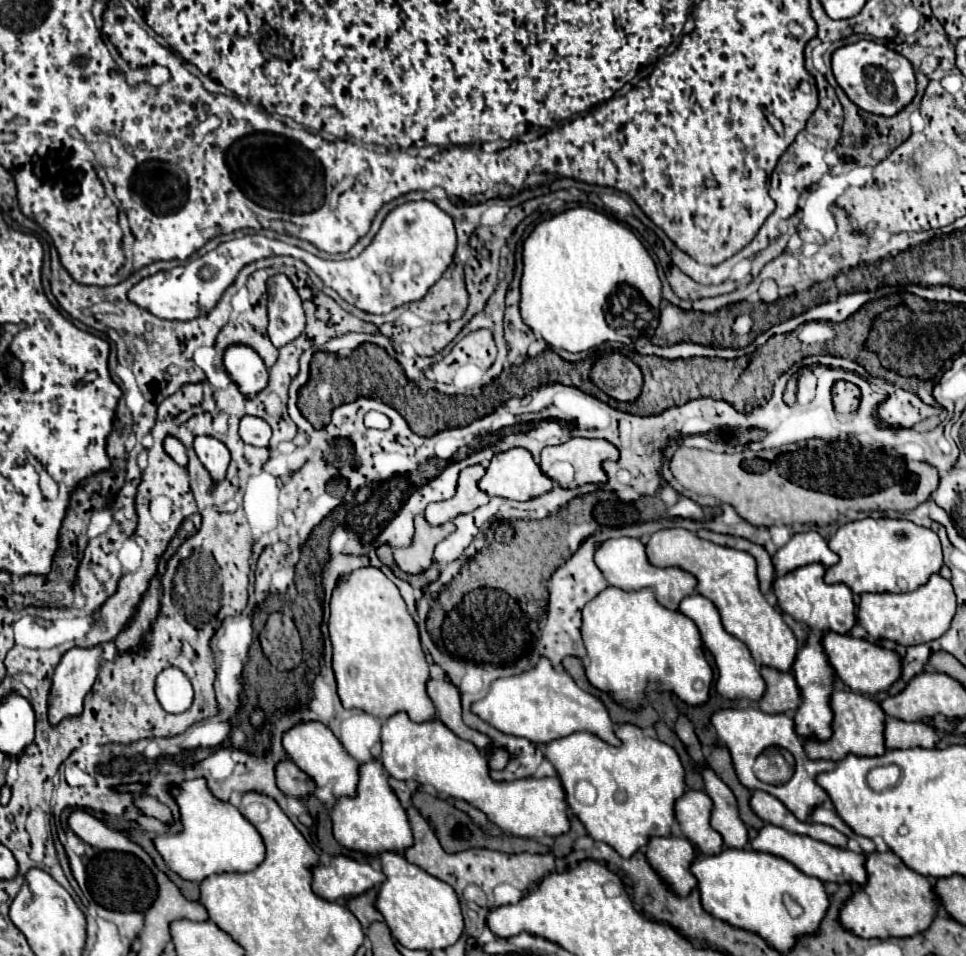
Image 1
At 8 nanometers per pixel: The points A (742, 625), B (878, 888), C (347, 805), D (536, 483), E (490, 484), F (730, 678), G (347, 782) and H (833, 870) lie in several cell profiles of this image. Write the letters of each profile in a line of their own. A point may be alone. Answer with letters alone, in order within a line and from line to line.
A
B
C
D E
F
G
H

